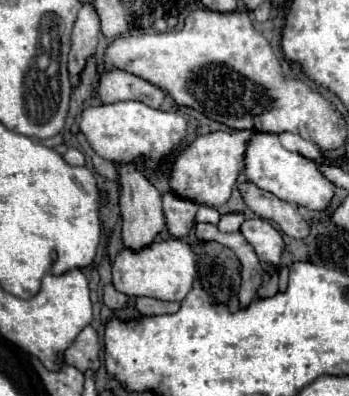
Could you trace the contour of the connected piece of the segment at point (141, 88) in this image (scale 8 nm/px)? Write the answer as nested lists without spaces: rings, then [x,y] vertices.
[[[111,70],[103,72],[99,80],[97,94],[105,104],[119,102],[119,100],[137,100],[143,102],[149,108],[159,108],[163,104],[163,90],[153,86],[151,82],[123,72],[123,70]]]

